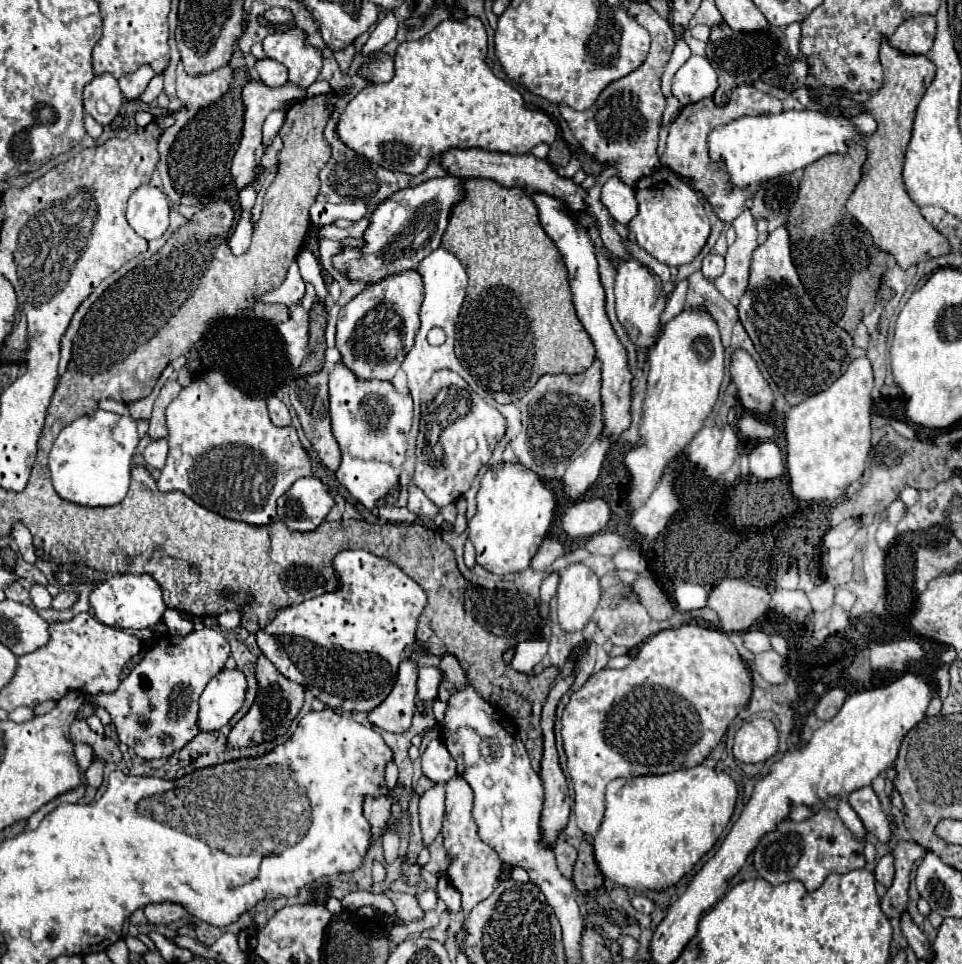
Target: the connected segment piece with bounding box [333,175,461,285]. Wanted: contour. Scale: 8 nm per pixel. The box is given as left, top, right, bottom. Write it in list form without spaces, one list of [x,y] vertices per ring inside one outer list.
[[[445,175],[417,187],[401,189],[385,199],[369,217],[363,247],[345,247],[333,257],[333,267],[349,281],[375,285],[385,277],[415,271],[417,265],[441,245],[451,207],[461,199],[461,179]]]

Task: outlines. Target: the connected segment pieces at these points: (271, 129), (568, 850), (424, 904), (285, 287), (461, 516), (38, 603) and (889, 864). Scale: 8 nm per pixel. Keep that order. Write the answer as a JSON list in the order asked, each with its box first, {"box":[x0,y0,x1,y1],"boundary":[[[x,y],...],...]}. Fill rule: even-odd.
[{"box":[263,111,285,149],"boundary":[[[273,111],[273,113],[267,115],[267,119],[263,123],[263,147],[265,149],[271,147],[273,137],[277,135],[281,125],[283,125],[283,119],[285,119],[285,111]]]},{"box":[553,837,577,879],"boundary":[[[559,837],[553,845],[553,851],[555,851],[555,857],[557,857],[557,865],[561,869],[561,873],[571,879],[571,871],[573,871],[573,865],[575,865],[575,859],[577,859],[577,851],[573,845],[569,845],[563,837]]]},{"box":[417,889,437,911],"boundary":[[[427,889],[417,899],[419,899],[419,905],[421,905],[423,911],[431,911],[435,907],[435,903],[437,903],[437,893],[433,889]]]},{"box":[257,261,305,305],"boundary":[[[293,261],[291,267],[289,267],[289,273],[287,273],[287,277],[285,277],[285,281],[281,283],[281,287],[275,289],[275,291],[269,291],[267,295],[259,297],[257,301],[293,305],[293,303],[297,303],[299,299],[303,299],[303,295],[305,295],[305,281],[301,279],[297,261]]]},{"box":[453,497,467,533],"boundary":[[[461,497],[461,499],[457,501],[457,521],[455,521],[455,525],[453,525],[453,531],[455,531],[455,533],[463,533],[465,527],[467,527],[467,521],[465,521],[465,499]]]},{"box":[31,585,53,609],"boundary":[[[33,585],[31,587],[31,601],[33,601],[33,605],[37,609],[49,609],[51,607],[51,599],[53,597],[47,593],[45,587],[41,587],[41,585]]]},{"box":[875,853,895,887],"boundary":[[[887,853],[887,855],[883,855],[883,857],[877,861],[875,879],[877,879],[879,883],[883,883],[885,887],[889,887],[891,881],[893,881],[893,875],[895,875],[895,869],[893,869],[893,855]]]}]

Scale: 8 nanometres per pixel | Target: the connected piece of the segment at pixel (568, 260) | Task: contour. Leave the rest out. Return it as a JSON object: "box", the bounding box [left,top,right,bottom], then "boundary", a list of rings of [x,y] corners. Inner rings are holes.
{"box":[531,193,631,439],"boundary":[[[533,193],[531,195],[537,209],[539,209],[539,221],[545,233],[555,241],[559,253],[563,255],[565,267],[569,271],[569,285],[573,291],[573,303],[577,309],[577,317],[583,323],[585,331],[589,333],[597,359],[601,361],[601,401],[603,401],[603,439],[619,439],[621,433],[625,433],[631,425],[631,371],[627,367],[627,353],[623,345],[617,341],[617,335],[613,333],[613,327],[605,315],[605,293],[599,283],[597,273],[597,257],[595,247],[589,239],[589,233],[573,219],[571,213],[567,213],[567,207],[545,193]]]}

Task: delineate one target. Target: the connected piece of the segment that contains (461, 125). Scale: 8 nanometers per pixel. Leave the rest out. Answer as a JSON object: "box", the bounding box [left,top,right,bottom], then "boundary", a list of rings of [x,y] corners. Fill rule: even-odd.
{"box":[335,17,557,175],"boundary":[[[467,17],[465,21],[453,21],[453,19],[447,19],[443,23],[439,23],[429,35],[417,39],[417,41],[411,41],[409,43],[409,49],[401,49],[401,65],[397,65],[397,51],[394,59],[395,75],[389,83],[381,83],[381,85],[369,85],[365,87],[361,93],[357,93],[349,103],[347,107],[343,109],[343,113],[339,115],[339,121],[337,121],[337,129],[335,133],[339,135],[339,139],[349,147],[353,149],[355,153],[367,157],[369,161],[389,169],[389,171],[401,171],[401,173],[407,173],[407,175],[419,175],[425,171],[427,163],[435,157],[439,157],[439,153],[447,151],[447,149],[453,149],[453,147],[479,147],[479,149],[485,149],[485,151],[499,151],[499,153],[511,153],[511,155],[525,155],[525,153],[531,153],[533,147],[541,145],[541,143],[547,143],[551,145],[557,137],[557,127],[553,125],[553,121],[541,113],[541,111],[529,111],[523,103],[523,97],[519,91],[515,91],[511,85],[507,85],[505,81],[497,79],[493,75],[493,71],[487,67],[485,63],[485,55],[487,55],[487,33],[485,33],[485,27],[483,23],[477,19],[477,17]]]}

